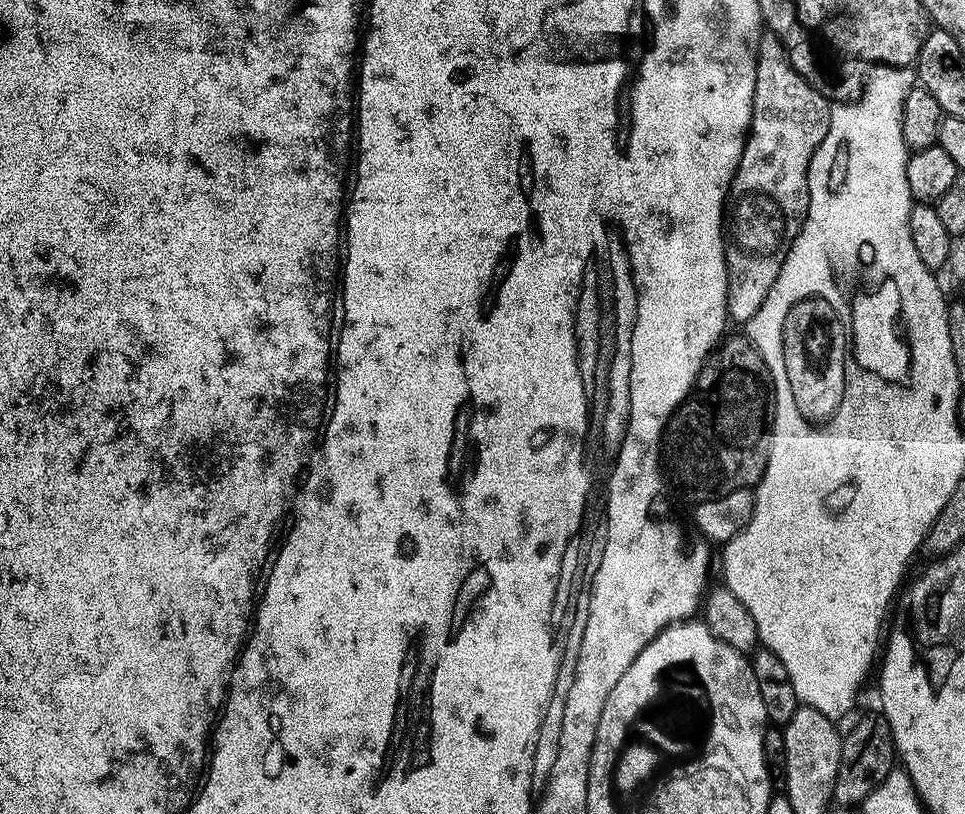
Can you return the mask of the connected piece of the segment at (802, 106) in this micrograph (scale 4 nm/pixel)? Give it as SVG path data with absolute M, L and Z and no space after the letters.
M765 31L760 37L760 43L756 49L756 81L754 82L754 102L752 103L752 124L748 128L748 134L744 142L742 150L742 158L740 165L736 171L736 177L732 180L732 191L730 193L730 236L736 239L736 244L729 243L726 251L728 253L728 314L733 321L737 320L740 326L747 325L750 318L754 318L754 314L758 314L758 310L762 306L762 302L766 302L766 294L770 294L770 286L774 286L774 282L778 278L778 274L782 270L782 262L786 258L786 254L790 250L790 246L794 242L794 238L798 238L798 234L804 225L804 219L808 213L808 167L814 158L814 150L818 150L818 146L822 142L822 138L826 138L826 130L830 126L830 114L832 113L832 104L818 90L814 90L812 84L808 84L807 79L798 74L794 66L791 65L790 58L787 56L787 49L784 44L772 32Z

